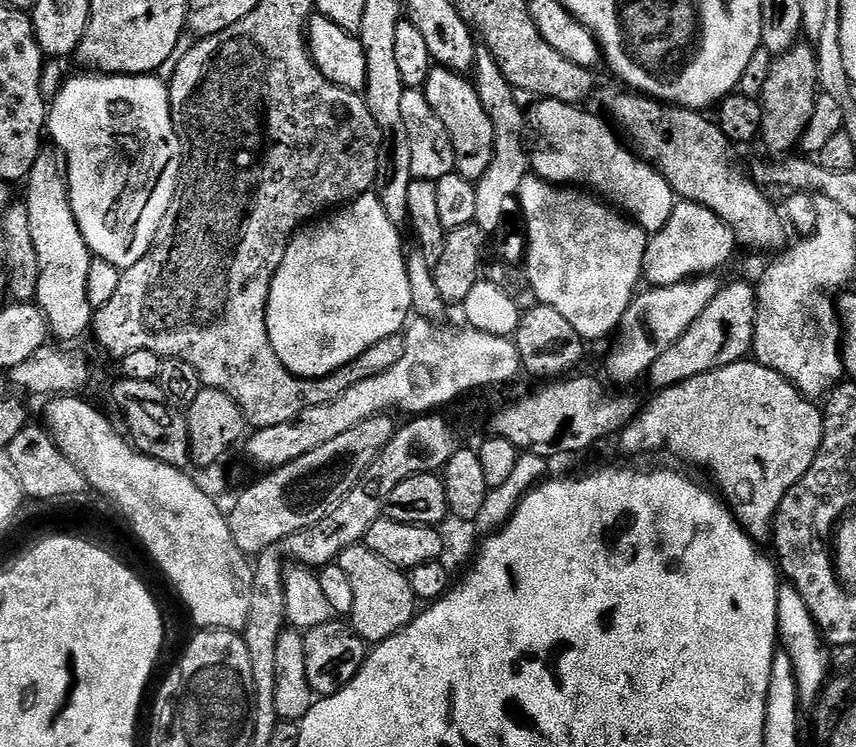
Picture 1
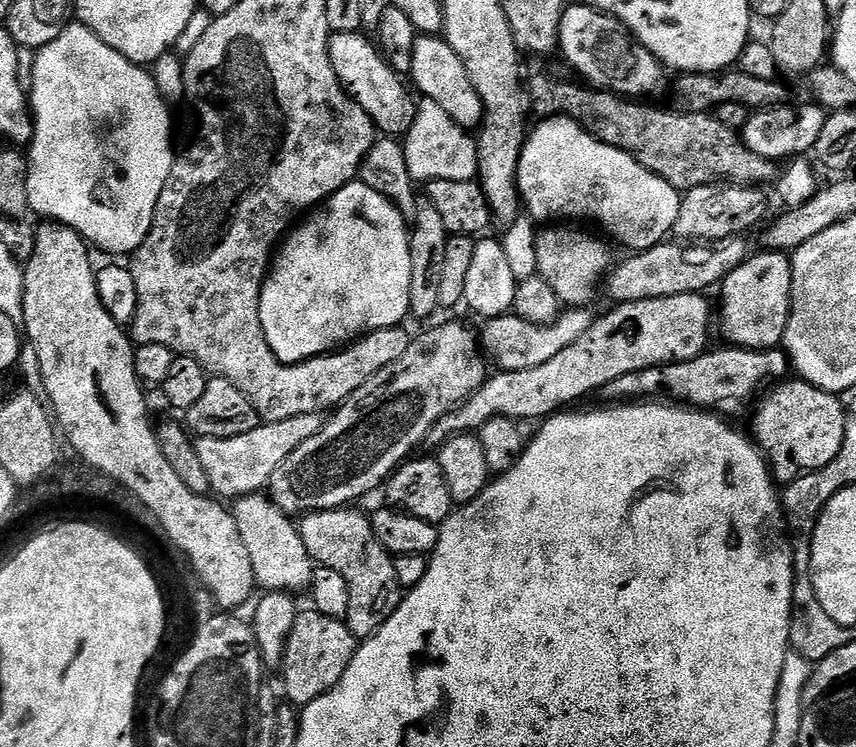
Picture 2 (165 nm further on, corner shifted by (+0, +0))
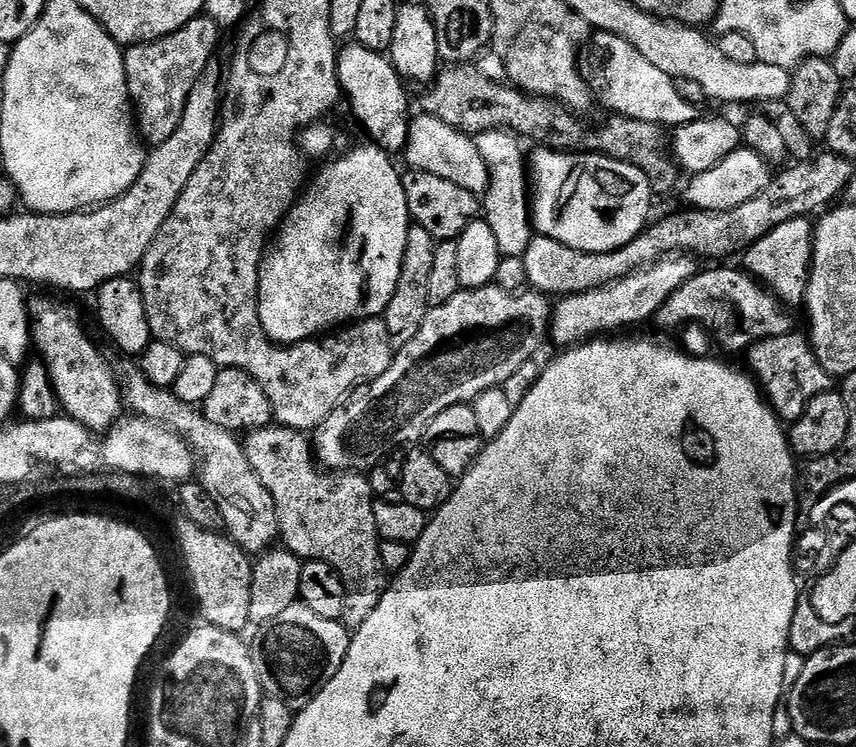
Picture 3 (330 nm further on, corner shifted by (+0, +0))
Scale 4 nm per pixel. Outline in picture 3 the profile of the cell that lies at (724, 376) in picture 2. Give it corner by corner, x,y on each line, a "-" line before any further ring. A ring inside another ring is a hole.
794,330
790,334
766,338
753,344
747,349
747,356
749,364
747,367
764,399
785,425
796,424
798,418
802,418
808,403
818,398
818,394
833,391
834,378
818,362
811,339
807,335
799,336
799,331

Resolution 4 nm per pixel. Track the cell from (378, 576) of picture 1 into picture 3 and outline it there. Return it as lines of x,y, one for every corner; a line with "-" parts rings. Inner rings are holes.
269,426
257,428
243,437
244,453
254,470
254,474
266,486
274,498
280,527
279,539
283,547
301,561
321,560
329,564
342,578
346,590
346,606
342,622
350,630
355,630
374,614
374,606
382,602
382,594
390,583
389,573
384,570
380,557
381,539
374,526
374,495
368,485
369,477
355,472
329,472
318,463
314,455
314,444
305,433
292,428

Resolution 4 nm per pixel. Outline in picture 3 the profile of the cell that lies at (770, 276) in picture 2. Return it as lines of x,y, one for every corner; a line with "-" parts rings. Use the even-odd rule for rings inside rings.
811,219
782,222
782,226
772,228
758,242
754,242
743,253
743,267
765,288
777,296
781,304
803,305
808,294
808,275
812,269
812,238
814,224

